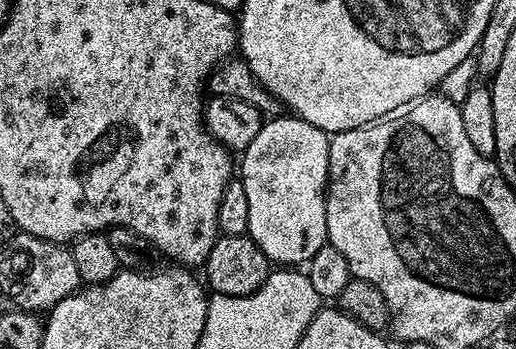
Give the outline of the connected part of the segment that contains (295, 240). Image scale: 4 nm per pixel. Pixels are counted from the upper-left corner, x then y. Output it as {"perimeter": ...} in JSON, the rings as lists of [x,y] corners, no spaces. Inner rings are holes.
{"perimeter":[[[294,115],[279,116],[264,120],[253,143],[249,143],[249,147],[241,153],[241,180],[245,187],[245,199],[249,199],[247,233],[255,240],[257,247],[261,247],[268,261],[279,267],[299,267],[317,255],[322,245],[327,244],[325,203],[331,137],[324,129],[313,127],[313,123],[305,123],[305,119]]]}

